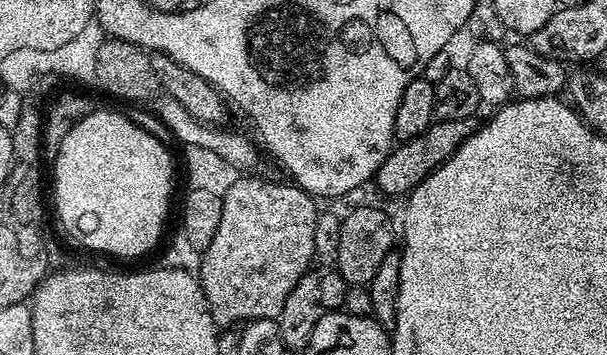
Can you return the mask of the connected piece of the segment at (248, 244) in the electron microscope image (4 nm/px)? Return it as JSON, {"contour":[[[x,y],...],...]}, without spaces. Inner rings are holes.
{"contour":[[[246,174],[222,195],[220,226],[216,238],[201,253],[202,265],[196,268],[196,275],[202,282],[202,289],[214,322],[219,329],[226,330],[235,324],[241,326],[252,320],[272,320],[284,310],[288,294],[296,282],[311,271],[314,261],[313,232],[320,213],[315,197],[293,183],[273,184],[270,180],[257,180],[257,175]]]}

